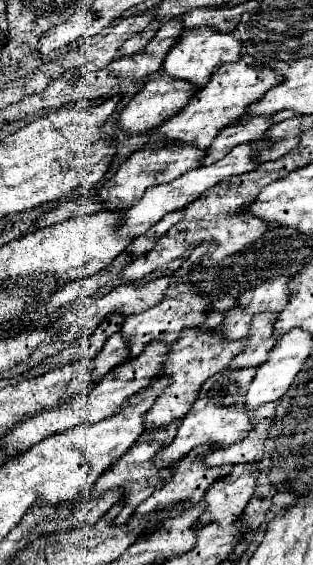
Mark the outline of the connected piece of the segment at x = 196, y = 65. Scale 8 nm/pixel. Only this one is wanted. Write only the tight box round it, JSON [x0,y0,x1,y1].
[163,26,243,86]

